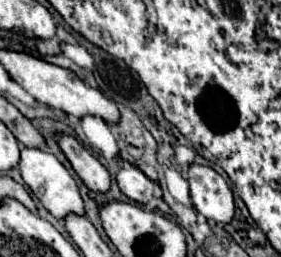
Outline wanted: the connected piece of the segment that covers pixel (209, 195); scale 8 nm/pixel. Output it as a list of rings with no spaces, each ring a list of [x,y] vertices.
[[[190,165],[188,185],[194,209],[216,223],[230,223],[234,217],[234,197],[228,183],[204,165]]]

